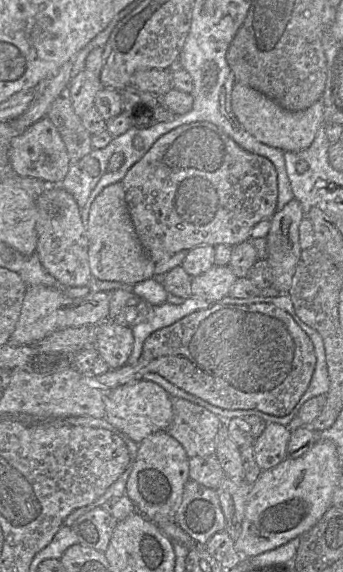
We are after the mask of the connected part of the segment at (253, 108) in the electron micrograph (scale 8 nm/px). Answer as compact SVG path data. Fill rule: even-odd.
M235 82L231 93L232 111L243 127L260 142L283 151L299 152L308 148L324 121L325 106L322 97L309 108L292 112L272 99L243 83Z

